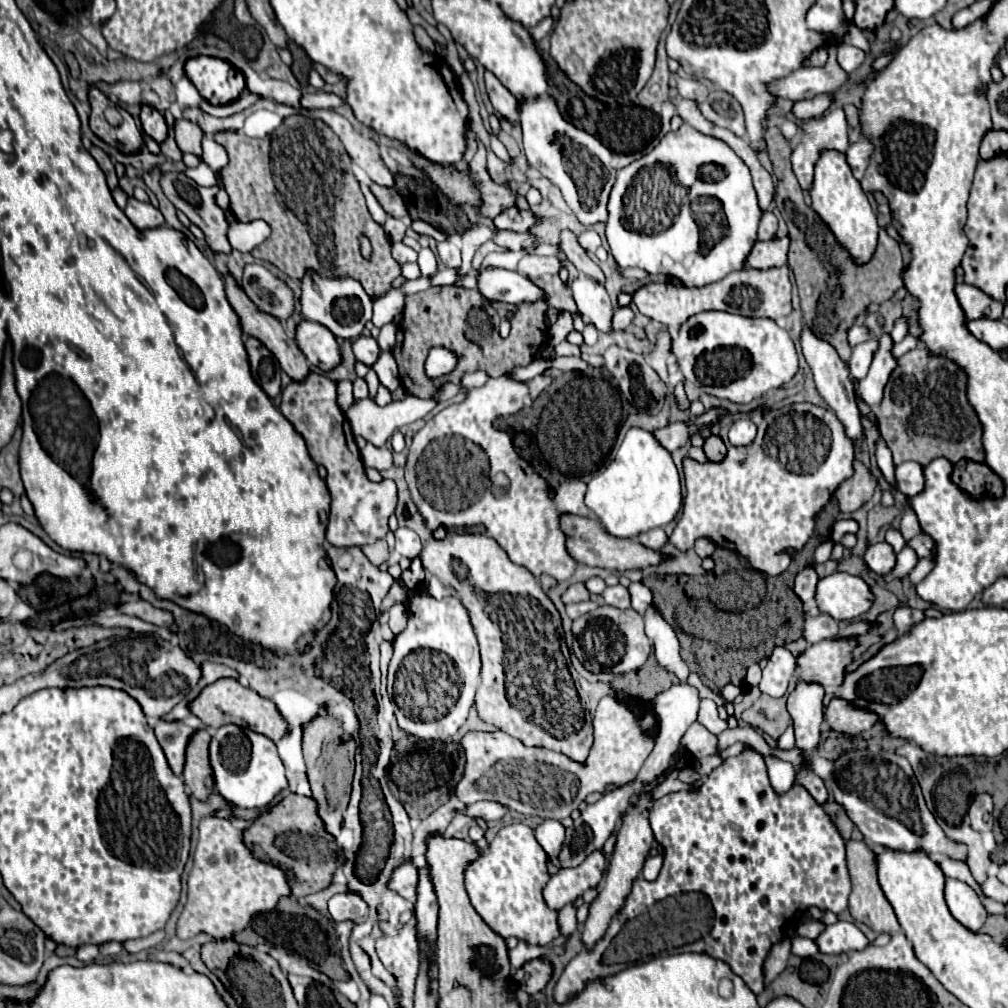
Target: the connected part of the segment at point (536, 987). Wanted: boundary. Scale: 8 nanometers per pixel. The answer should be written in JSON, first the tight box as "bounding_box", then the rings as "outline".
{"bounding_box":[513,957,553,995],"outline":[[[539,957],[539,959],[533,959],[533,961],[525,963],[521,969],[517,969],[513,979],[525,989],[525,993],[537,995],[547,985],[551,975],[553,975],[551,961]]]}

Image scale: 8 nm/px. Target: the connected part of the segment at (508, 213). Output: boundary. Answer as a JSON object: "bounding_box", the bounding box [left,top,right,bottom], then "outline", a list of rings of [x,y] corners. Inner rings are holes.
{"bounding_box":[493,205,539,233],"outline":[[[517,205],[503,209],[493,219],[497,229],[507,229],[507,231],[517,231],[517,233],[525,233],[525,231],[533,229],[537,225],[537,221],[539,221],[539,217],[531,209],[519,209]]]}

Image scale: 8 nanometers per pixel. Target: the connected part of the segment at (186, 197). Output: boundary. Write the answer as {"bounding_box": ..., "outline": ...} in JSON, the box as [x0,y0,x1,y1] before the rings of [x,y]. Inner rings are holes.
{"bounding_box":[161,171,231,253],"outline":[[[167,171],[165,173],[165,187],[161,187],[165,197],[177,207],[181,209],[191,223],[199,225],[201,231],[205,233],[205,241],[207,245],[215,251],[215,253],[229,253],[231,251],[231,245],[227,241],[227,227],[229,227],[229,221],[225,217],[225,213],[215,205],[215,199],[213,195],[217,193],[217,187],[211,187],[211,189],[205,189],[205,187],[199,187],[193,179],[189,179],[185,173],[181,171]]]}

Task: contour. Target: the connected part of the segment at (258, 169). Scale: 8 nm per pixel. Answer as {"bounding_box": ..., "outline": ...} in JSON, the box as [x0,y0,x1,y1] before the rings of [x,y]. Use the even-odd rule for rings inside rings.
{"bounding_box":[215,115,401,299],"outline":[[[291,115],[269,137],[253,139],[231,131],[221,131],[215,135],[215,141],[229,153],[229,163],[221,169],[221,183],[231,199],[229,209],[233,217],[241,223],[263,219],[271,227],[271,235],[263,241],[263,245],[257,245],[251,251],[255,259],[269,261],[291,279],[301,279],[307,269],[315,269],[327,277],[353,277],[373,299],[391,289],[393,279],[401,275],[401,265],[391,257],[391,241],[387,239],[383,227],[377,225],[367,211],[365,197],[351,173],[351,159],[347,157],[337,135],[323,121],[309,119],[305,115]],[[361,235],[371,241],[373,253],[369,259],[361,255]]]}

